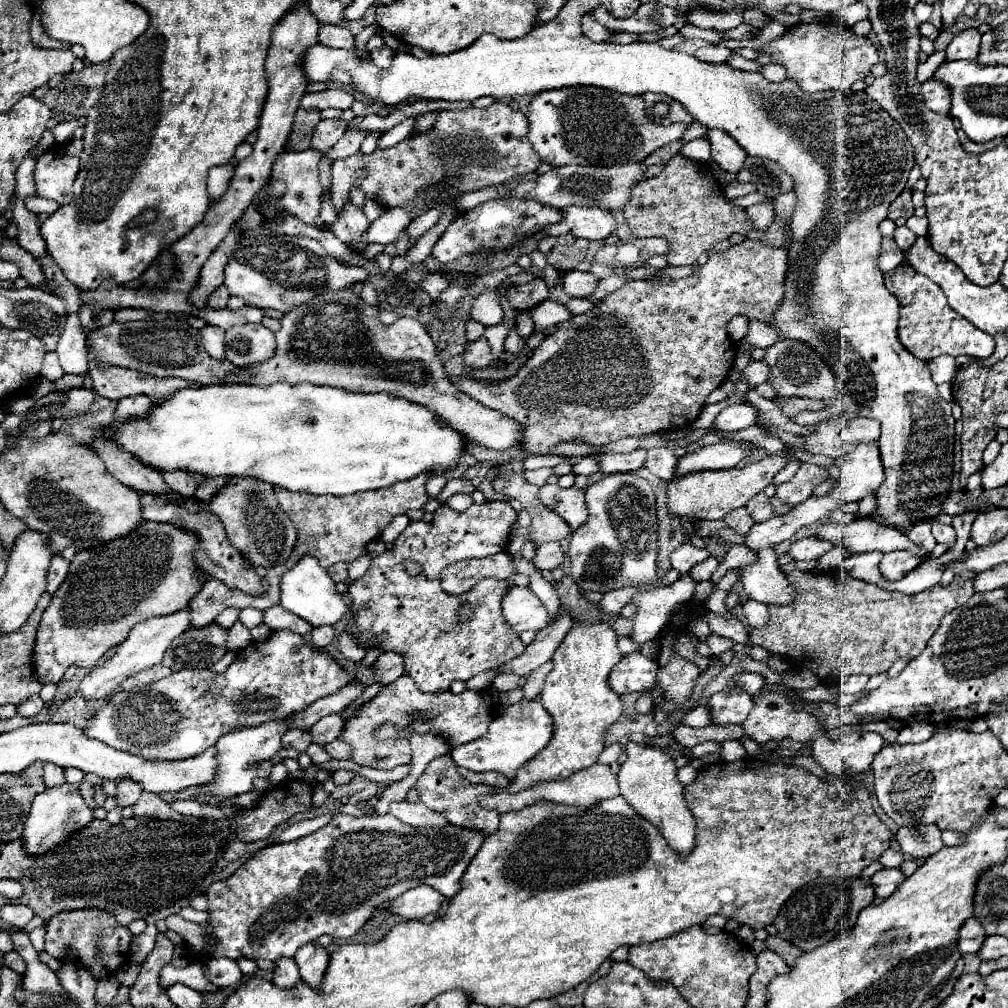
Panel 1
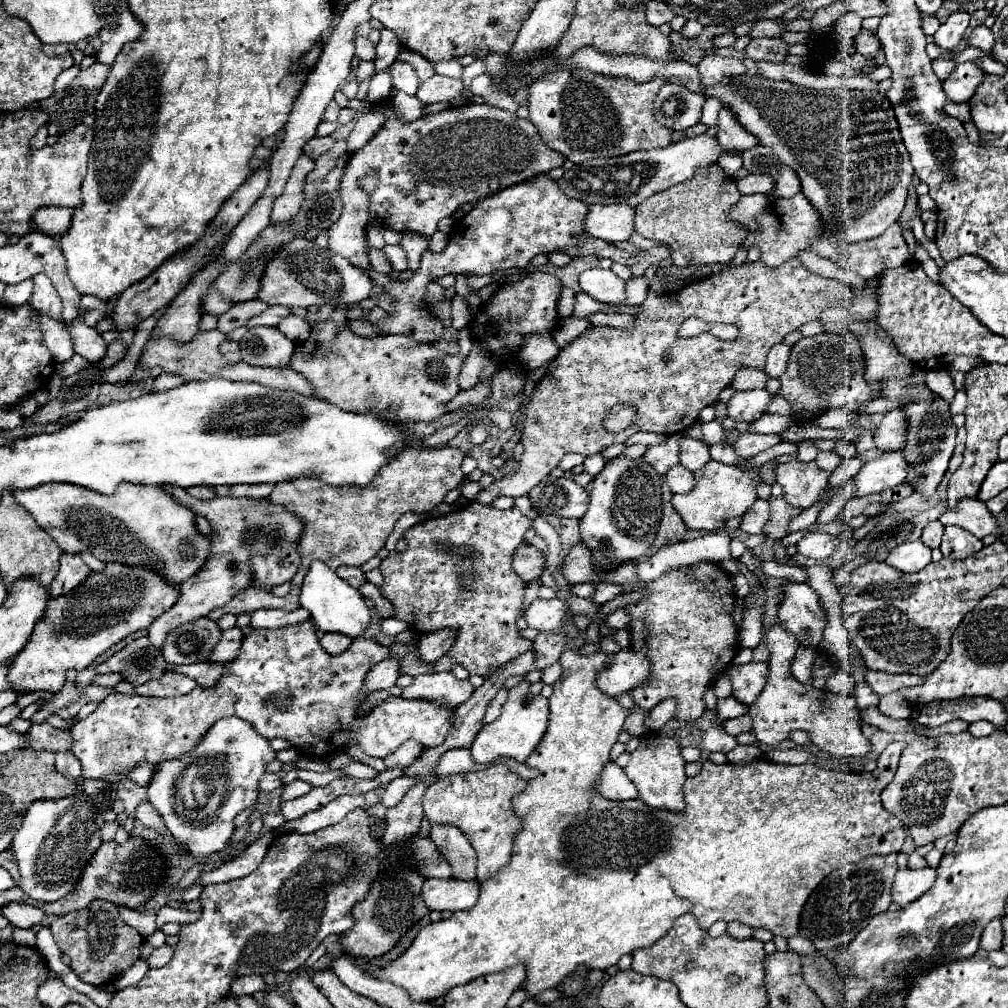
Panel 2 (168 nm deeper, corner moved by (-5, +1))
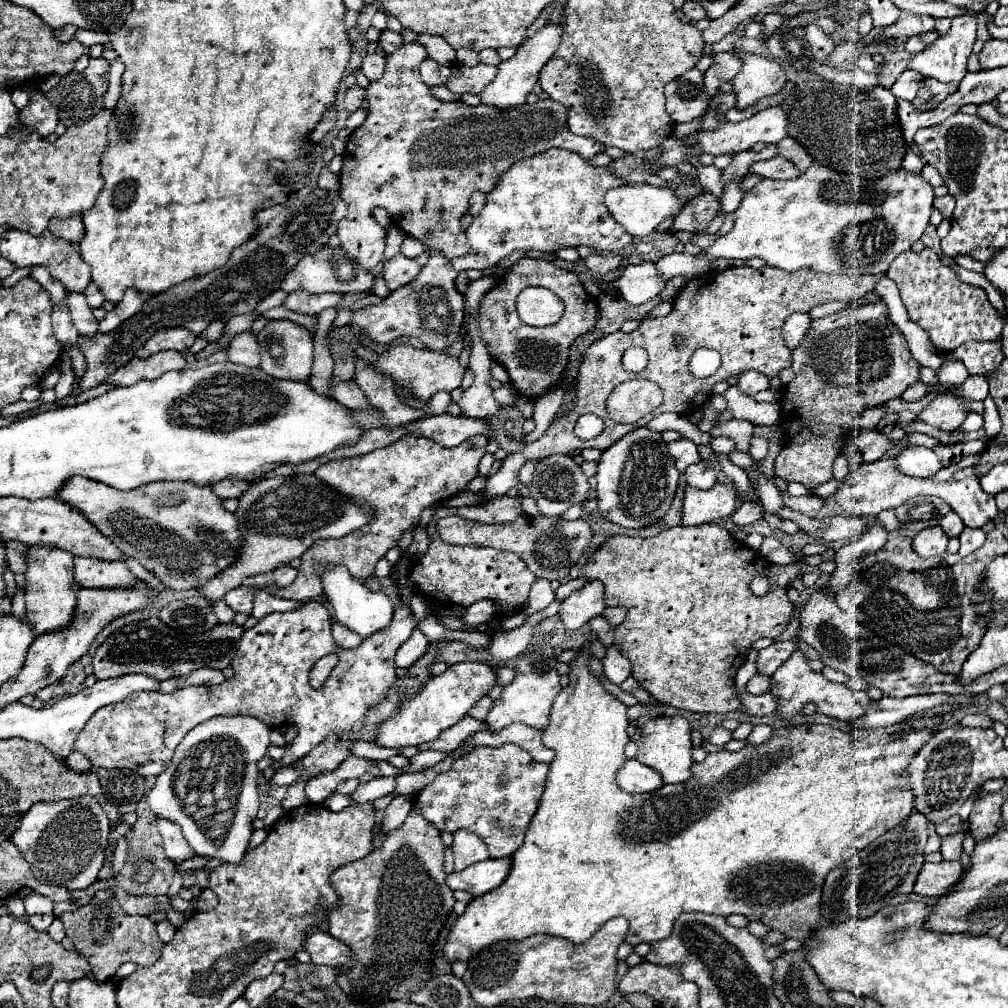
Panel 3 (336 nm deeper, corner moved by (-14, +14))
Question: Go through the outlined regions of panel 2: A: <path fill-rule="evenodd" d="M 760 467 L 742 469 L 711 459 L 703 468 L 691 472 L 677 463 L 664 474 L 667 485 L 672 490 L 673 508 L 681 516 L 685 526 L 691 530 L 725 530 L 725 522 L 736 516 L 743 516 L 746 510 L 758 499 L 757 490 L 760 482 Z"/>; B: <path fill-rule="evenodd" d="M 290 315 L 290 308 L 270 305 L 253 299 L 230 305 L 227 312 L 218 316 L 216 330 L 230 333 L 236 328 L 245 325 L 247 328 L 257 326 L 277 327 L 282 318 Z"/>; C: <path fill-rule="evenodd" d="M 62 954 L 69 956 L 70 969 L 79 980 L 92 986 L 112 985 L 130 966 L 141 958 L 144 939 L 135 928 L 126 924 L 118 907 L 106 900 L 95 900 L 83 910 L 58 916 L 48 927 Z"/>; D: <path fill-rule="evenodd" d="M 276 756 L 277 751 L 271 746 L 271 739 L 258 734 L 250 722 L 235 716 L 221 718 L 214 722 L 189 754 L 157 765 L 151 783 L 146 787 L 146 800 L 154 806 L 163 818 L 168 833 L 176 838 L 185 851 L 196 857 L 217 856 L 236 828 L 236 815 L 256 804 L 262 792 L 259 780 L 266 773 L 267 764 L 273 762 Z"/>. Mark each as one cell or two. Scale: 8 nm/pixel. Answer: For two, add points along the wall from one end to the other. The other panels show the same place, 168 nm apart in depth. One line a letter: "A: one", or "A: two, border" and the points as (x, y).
A: two, border (693, 472), (694, 483), (692, 488), (684, 493), (673, 493)
B: two, border (270, 305), (260, 313), (252, 315), (245, 324)
C: one
D: one

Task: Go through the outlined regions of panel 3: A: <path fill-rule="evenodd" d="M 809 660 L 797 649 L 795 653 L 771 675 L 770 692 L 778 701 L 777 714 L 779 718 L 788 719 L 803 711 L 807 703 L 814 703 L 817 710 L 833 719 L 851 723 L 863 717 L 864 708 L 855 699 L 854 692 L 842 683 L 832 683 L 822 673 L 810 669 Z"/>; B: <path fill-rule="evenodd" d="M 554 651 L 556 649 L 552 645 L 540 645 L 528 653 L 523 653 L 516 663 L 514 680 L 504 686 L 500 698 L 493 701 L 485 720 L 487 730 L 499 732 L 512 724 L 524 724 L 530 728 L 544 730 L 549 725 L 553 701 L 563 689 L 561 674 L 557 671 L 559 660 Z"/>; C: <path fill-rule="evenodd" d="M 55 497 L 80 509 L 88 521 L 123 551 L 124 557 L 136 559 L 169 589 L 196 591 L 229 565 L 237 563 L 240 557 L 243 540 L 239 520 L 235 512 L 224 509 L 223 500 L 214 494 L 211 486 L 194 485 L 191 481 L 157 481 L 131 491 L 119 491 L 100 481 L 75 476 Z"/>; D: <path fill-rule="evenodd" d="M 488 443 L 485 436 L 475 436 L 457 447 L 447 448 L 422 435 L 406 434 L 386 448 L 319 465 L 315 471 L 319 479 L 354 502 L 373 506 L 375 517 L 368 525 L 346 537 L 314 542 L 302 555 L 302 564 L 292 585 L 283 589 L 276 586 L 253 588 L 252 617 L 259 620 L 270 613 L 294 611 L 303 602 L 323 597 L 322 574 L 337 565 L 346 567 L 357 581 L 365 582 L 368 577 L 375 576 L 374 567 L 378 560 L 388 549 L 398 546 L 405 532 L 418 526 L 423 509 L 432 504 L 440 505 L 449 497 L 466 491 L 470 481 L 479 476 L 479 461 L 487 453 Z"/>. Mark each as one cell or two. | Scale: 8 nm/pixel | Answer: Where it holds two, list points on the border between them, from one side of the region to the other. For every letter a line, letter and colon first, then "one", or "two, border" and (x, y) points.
A: one
B: one
C: one
D: two, border (260, 588), (268, 589), (283, 598), (297, 600), (301, 603)

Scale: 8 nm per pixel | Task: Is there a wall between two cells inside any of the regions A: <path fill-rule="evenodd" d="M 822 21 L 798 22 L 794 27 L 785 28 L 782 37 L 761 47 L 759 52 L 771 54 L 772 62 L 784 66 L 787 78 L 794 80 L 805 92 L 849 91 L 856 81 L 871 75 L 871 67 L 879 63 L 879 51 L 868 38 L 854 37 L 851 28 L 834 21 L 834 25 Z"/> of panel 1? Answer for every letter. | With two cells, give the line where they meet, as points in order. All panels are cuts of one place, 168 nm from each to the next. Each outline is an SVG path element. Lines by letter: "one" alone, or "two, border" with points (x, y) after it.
A: one

